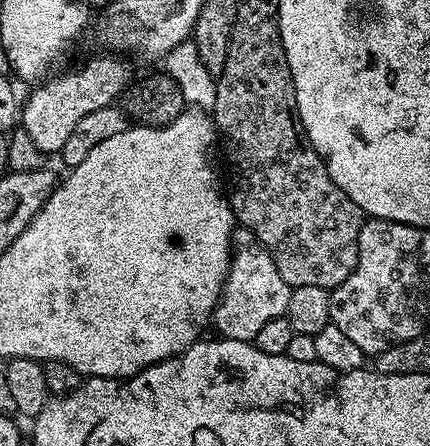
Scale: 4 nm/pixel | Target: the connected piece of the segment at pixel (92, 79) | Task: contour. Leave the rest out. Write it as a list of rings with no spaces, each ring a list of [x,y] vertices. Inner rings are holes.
[[[115,54],[103,55],[107,56],[95,56],[72,72],[63,72],[52,80],[44,79],[44,84],[33,89],[28,100],[22,101],[22,131],[33,138],[34,144],[42,152],[58,154],[65,144],[65,138],[69,138],[81,118],[93,114],[93,110],[112,107],[127,91],[129,79],[126,66],[119,61],[122,59]]]

